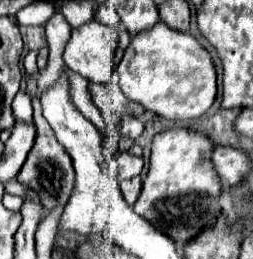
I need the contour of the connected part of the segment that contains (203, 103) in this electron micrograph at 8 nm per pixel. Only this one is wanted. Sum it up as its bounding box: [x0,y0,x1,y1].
[116,20,216,120]

